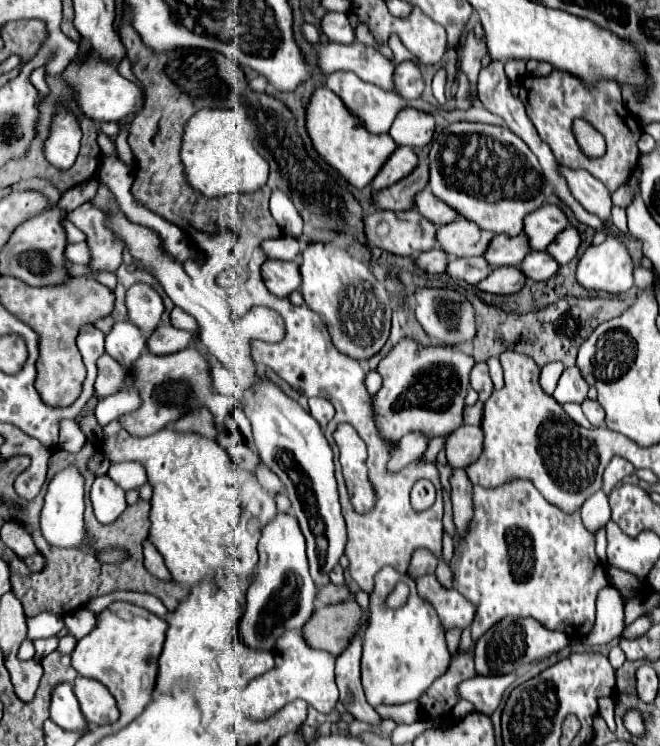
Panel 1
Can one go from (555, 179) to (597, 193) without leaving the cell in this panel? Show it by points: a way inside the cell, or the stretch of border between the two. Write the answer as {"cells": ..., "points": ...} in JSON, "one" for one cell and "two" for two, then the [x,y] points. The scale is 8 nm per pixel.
{"cells":"two","points":[[560,166],[560,173],[567,181],[571,194],[587,212],[595,214],[604,223]]}

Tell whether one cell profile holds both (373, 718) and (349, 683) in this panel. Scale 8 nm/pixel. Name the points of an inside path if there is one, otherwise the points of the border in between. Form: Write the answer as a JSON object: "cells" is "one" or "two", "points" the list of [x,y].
{"cells":"one","points":[[361,700]]}

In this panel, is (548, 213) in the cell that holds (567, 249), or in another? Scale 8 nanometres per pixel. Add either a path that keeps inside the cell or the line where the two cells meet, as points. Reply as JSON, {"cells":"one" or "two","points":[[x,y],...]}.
{"cells":"two","points":[[546,251],[547,246],[555,239],[555,236],[558,236],[559,232],[562,232],[565,228],[568,228],[568,225]]}

